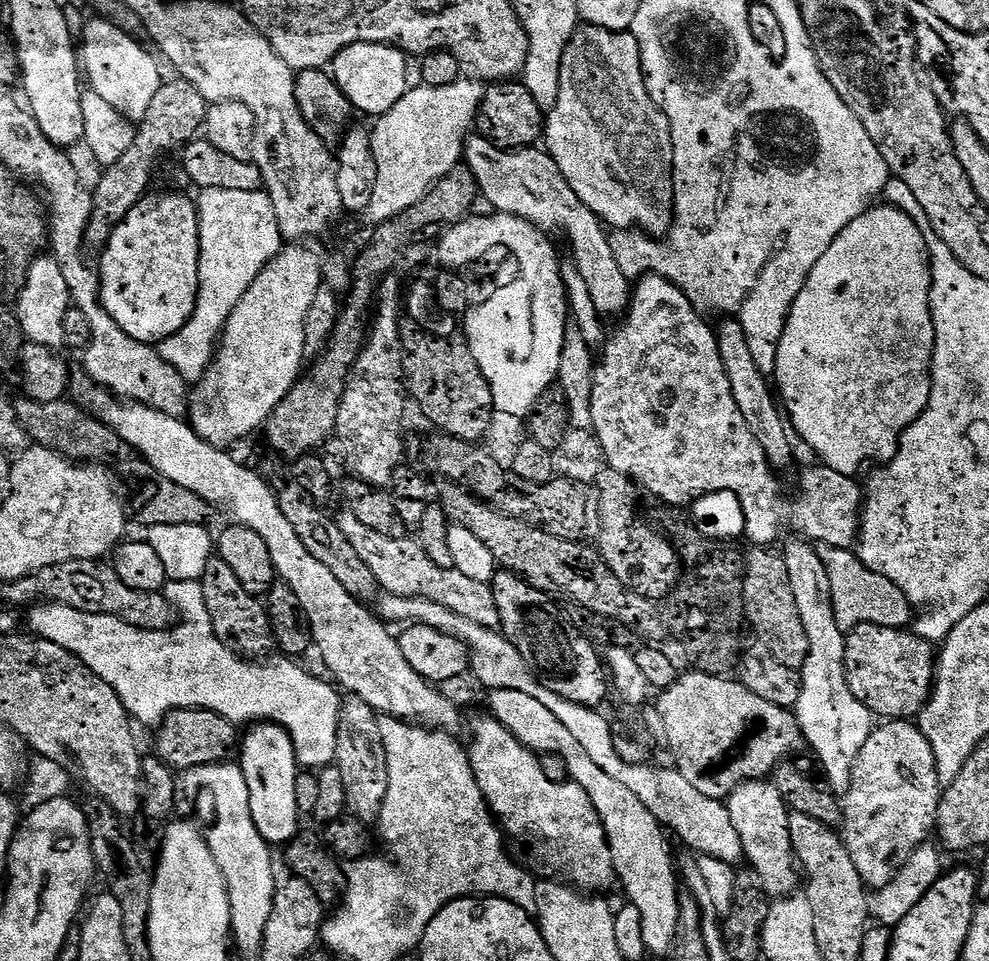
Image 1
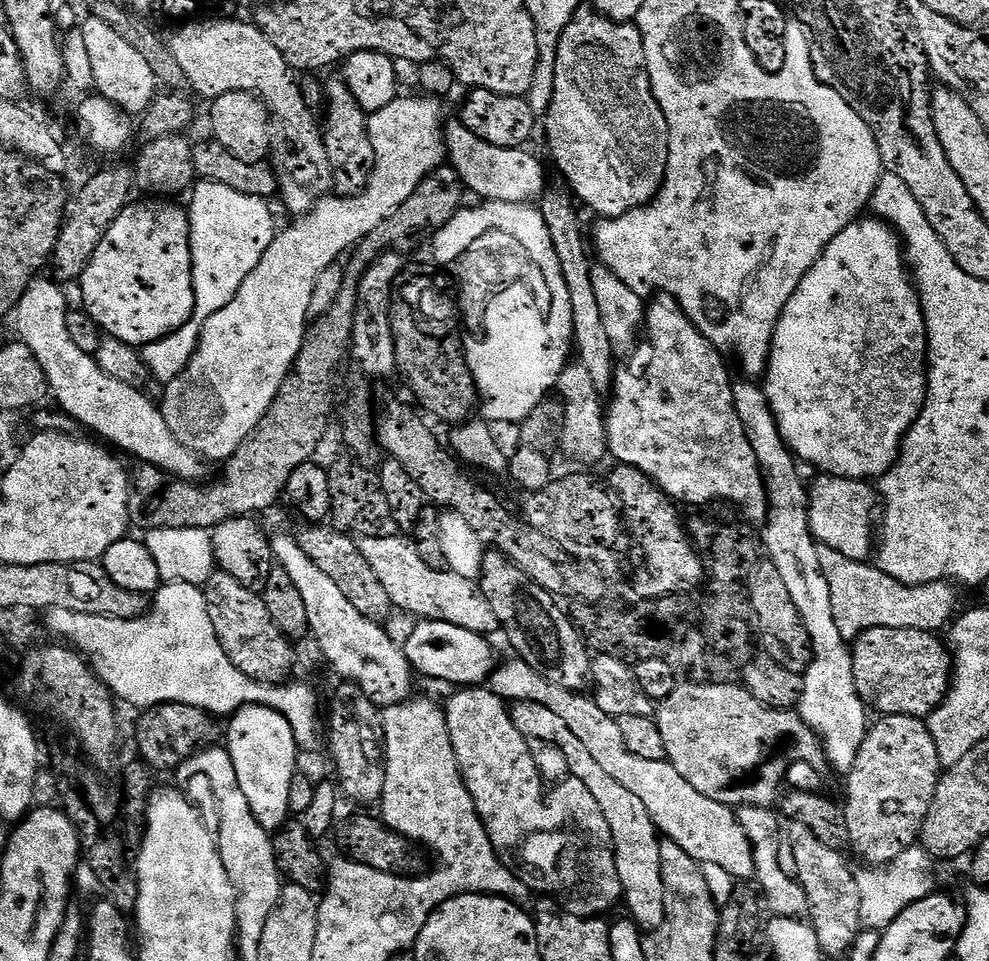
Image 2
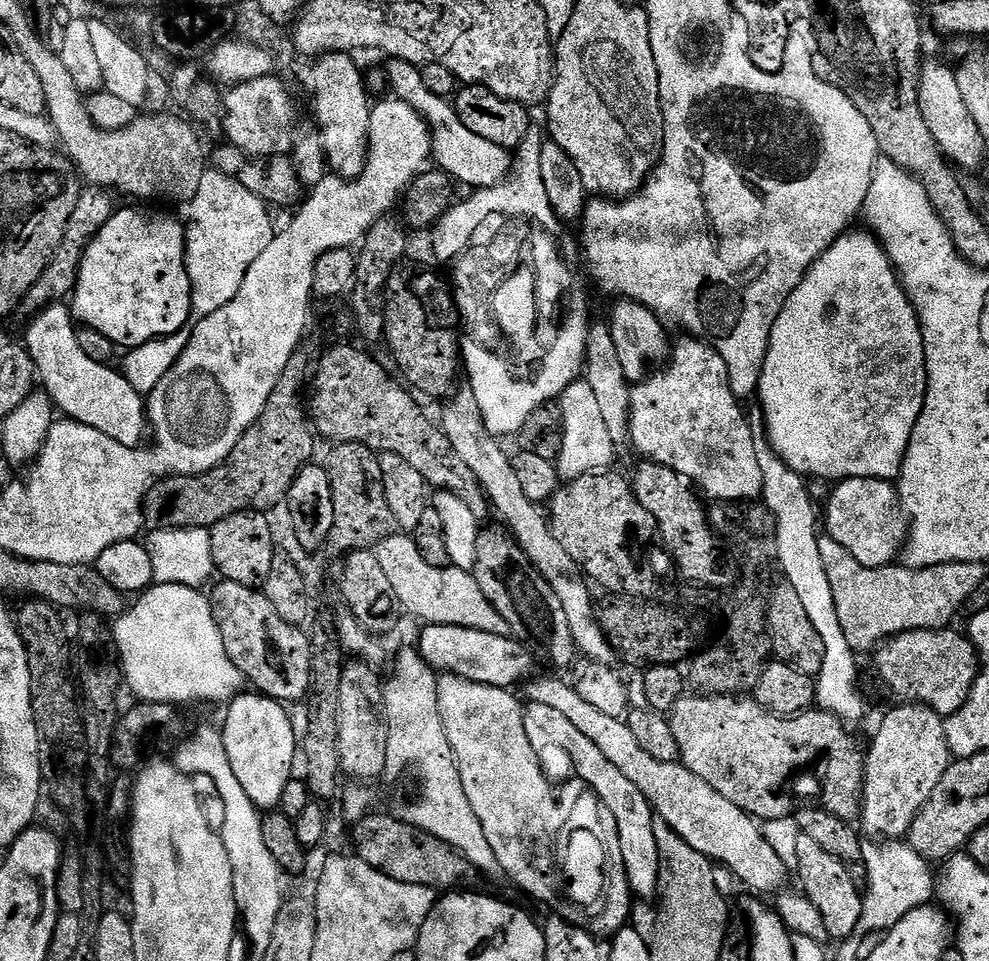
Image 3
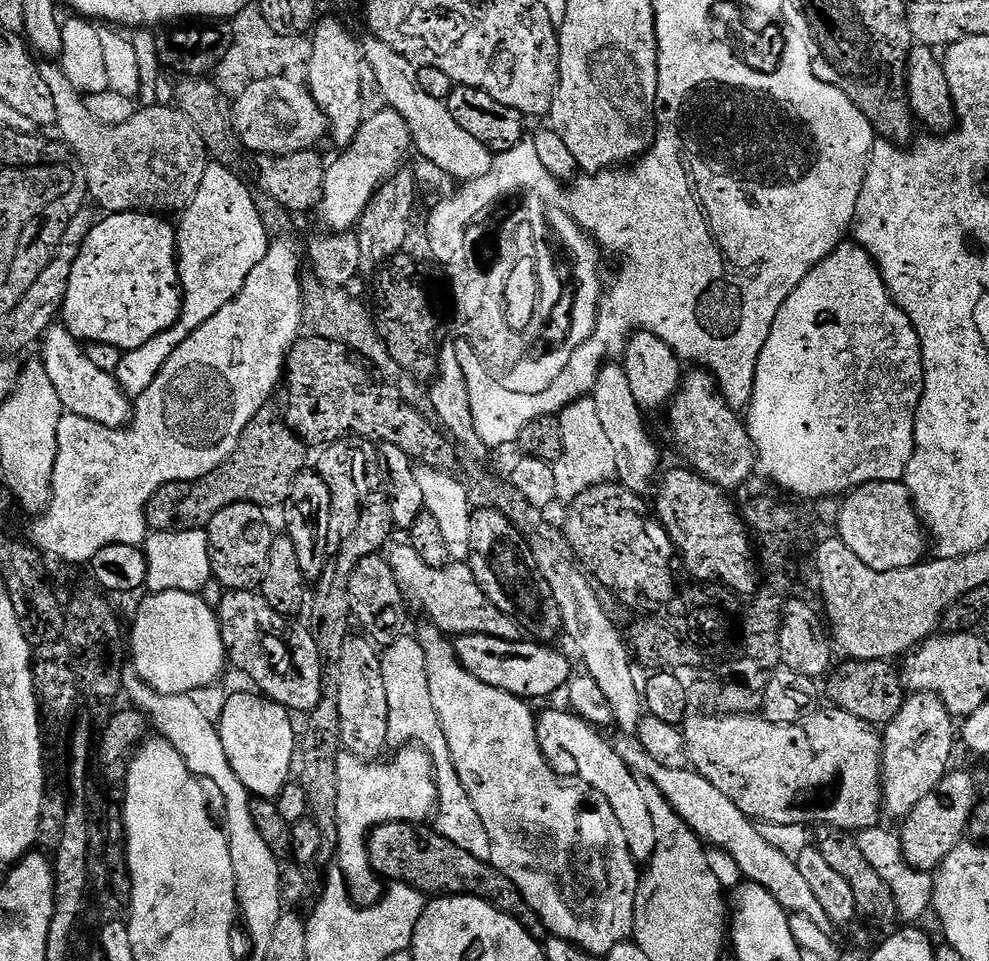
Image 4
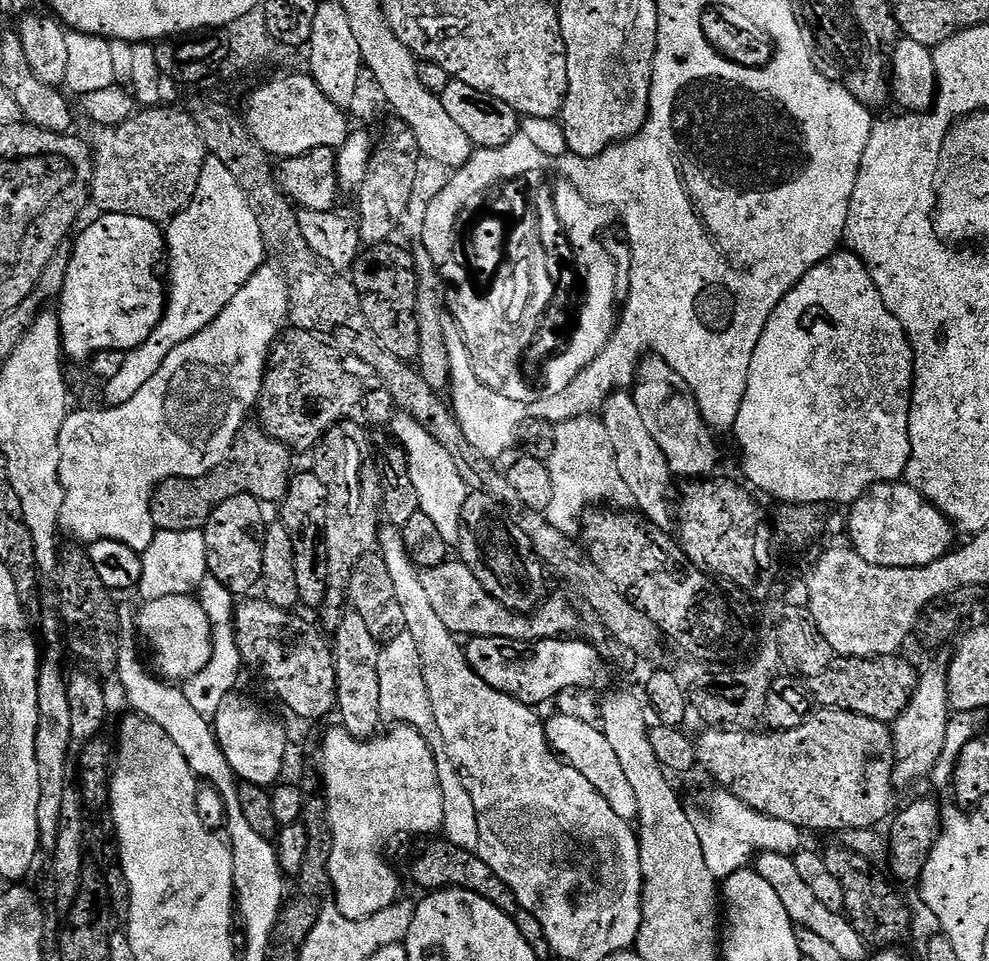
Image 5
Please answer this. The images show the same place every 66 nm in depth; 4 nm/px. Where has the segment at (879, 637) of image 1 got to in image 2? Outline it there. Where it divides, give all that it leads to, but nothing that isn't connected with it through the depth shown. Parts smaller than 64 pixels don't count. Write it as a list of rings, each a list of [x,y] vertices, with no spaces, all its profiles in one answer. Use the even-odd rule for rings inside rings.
[[[871,628],[856,637],[850,648],[854,682],[865,705],[880,716],[931,716],[948,695],[952,683],[952,653],[949,645],[945,641],[943,644],[940,638],[935,632],[923,632],[917,628]]]

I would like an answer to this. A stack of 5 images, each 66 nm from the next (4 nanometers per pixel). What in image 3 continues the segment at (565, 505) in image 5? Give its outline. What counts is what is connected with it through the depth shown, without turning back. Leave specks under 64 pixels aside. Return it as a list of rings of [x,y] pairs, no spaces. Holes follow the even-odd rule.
[[[579,378],[566,386],[558,399],[558,407],[564,434],[560,443],[560,454],[554,461],[559,479],[567,482],[597,470],[611,469],[617,445],[610,438],[610,430],[606,430],[606,421],[602,418],[598,402],[594,399],[594,390],[590,390],[588,381]]]

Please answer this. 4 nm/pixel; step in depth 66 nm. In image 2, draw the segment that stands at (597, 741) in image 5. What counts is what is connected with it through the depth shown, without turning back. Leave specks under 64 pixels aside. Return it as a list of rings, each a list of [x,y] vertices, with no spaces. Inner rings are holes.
[[[525,700],[513,703],[510,711],[514,726],[518,726],[521,734],[529,741],[542,740],[557,744],[573,777],[581,780],[597,799],[602,814],[610,826],[612,849],[615,852],[617,876],[621,882],[623,903],[628,903],[631,919],[640,925],[645,933],[652,934],[663,928],[664,919],[668,917],[668,902],[664,899],[664,883],[662,882],[662,862],[660,861],[661,837],[656,831],[656,823],[650,818],[646,806],[642,806],[642,798],[634,798],[630,790],[618,786],[594,758],[590,758],[590,750],[574,738],[574,733],[554,710],[546,710],[546,706],[538,706]]]

